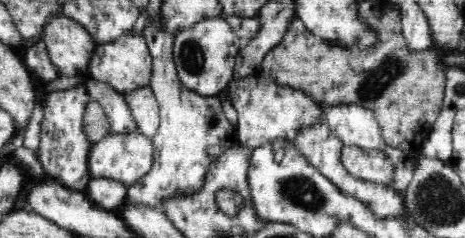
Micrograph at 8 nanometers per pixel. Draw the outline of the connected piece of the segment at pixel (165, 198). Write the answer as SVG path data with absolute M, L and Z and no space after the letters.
M151 20L144 30L153 59L149 85L159 104L159 127L151 138L154 145L151 169L127 190L128 205L162 211L173 197L190 197L205 186L209 169L226 150L241 145L234 127L224 115L219 95L202 96L187 89L179 80L173 58L174 37L167 36Z

